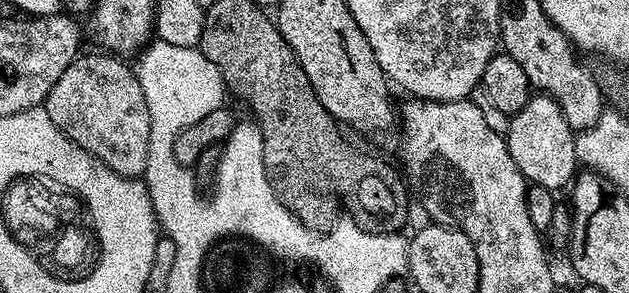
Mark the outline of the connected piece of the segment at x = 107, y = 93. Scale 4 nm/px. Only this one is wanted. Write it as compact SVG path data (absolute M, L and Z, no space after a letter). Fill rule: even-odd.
M99 53L100 55L81 54L54 81L54 89L43 101L43 108L50 113L50 121L74 141L86 153L98 157L114 173L130 175L133 177L143 176L146 169L146 149L150 146L150 109L146 109L146 93L142 93L140 76L135 70L127 67L123 58L111 53Z

